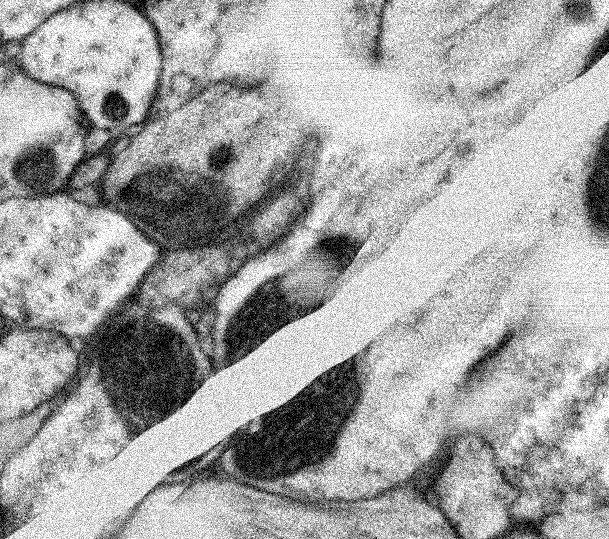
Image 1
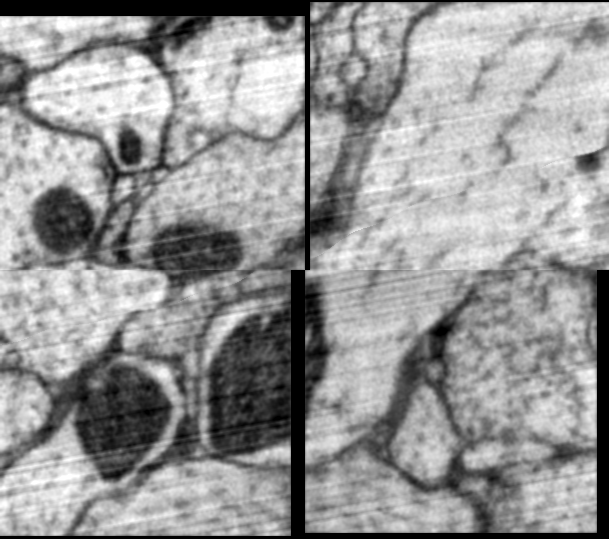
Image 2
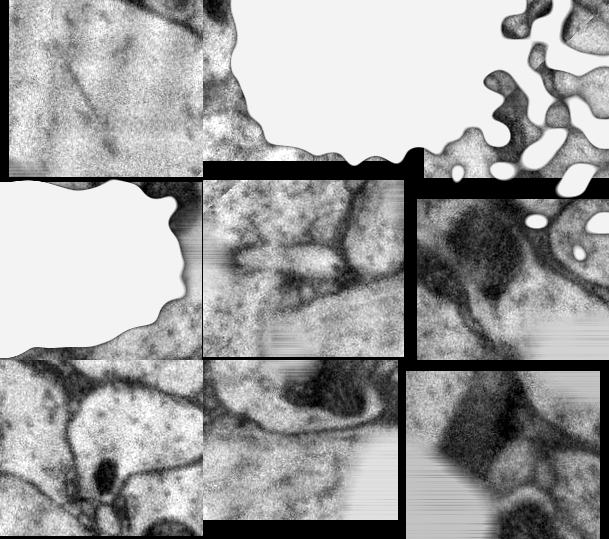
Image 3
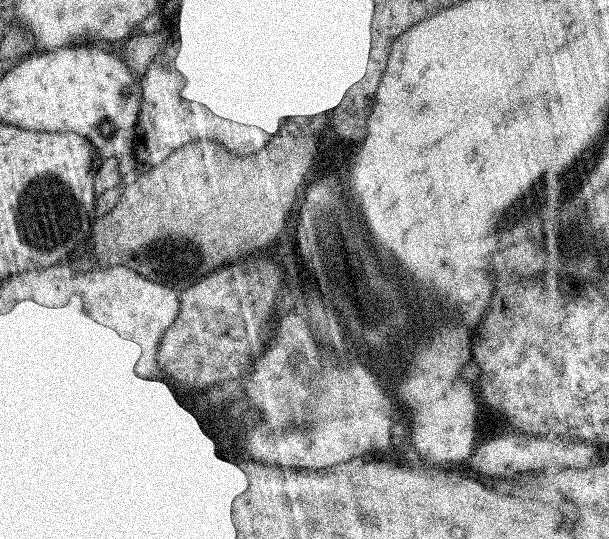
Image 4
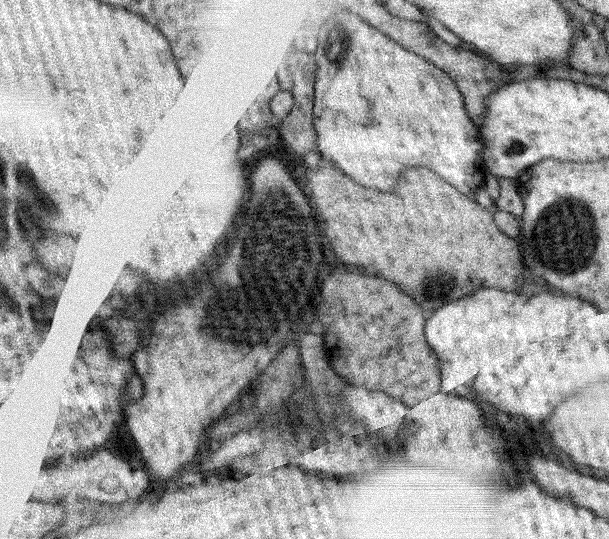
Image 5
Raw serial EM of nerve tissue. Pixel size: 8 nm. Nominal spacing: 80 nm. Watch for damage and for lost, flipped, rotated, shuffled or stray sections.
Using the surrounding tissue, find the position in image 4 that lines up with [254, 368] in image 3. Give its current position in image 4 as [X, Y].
[360, 400]

